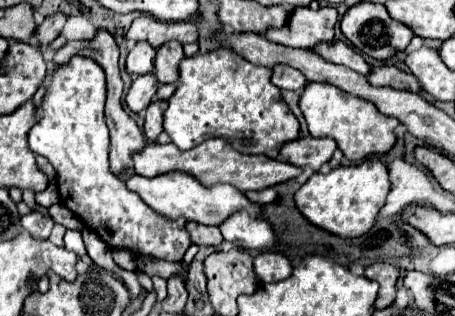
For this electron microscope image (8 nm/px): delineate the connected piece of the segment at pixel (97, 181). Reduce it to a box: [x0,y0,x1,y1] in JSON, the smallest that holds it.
[28,56,192,262]

